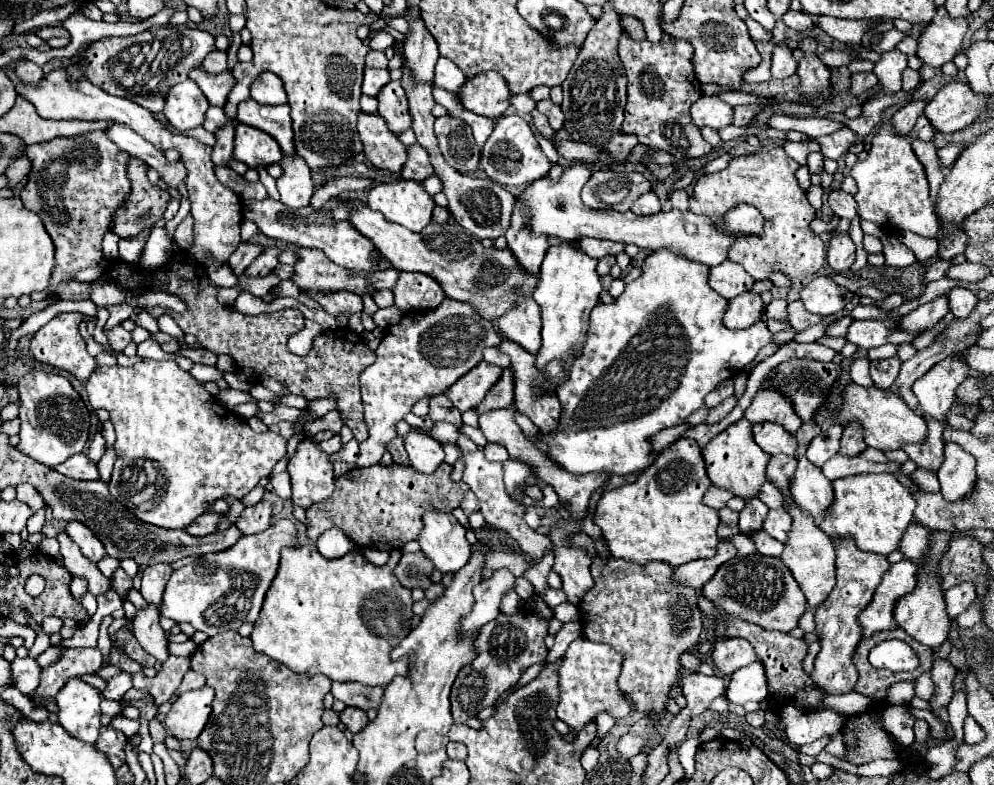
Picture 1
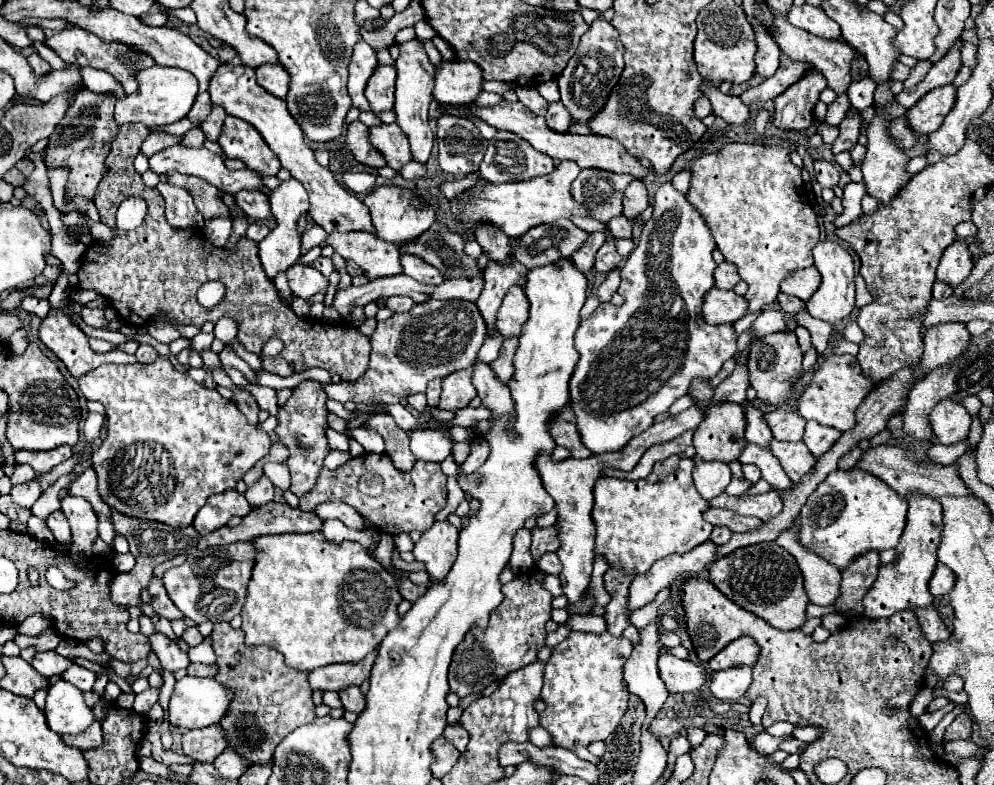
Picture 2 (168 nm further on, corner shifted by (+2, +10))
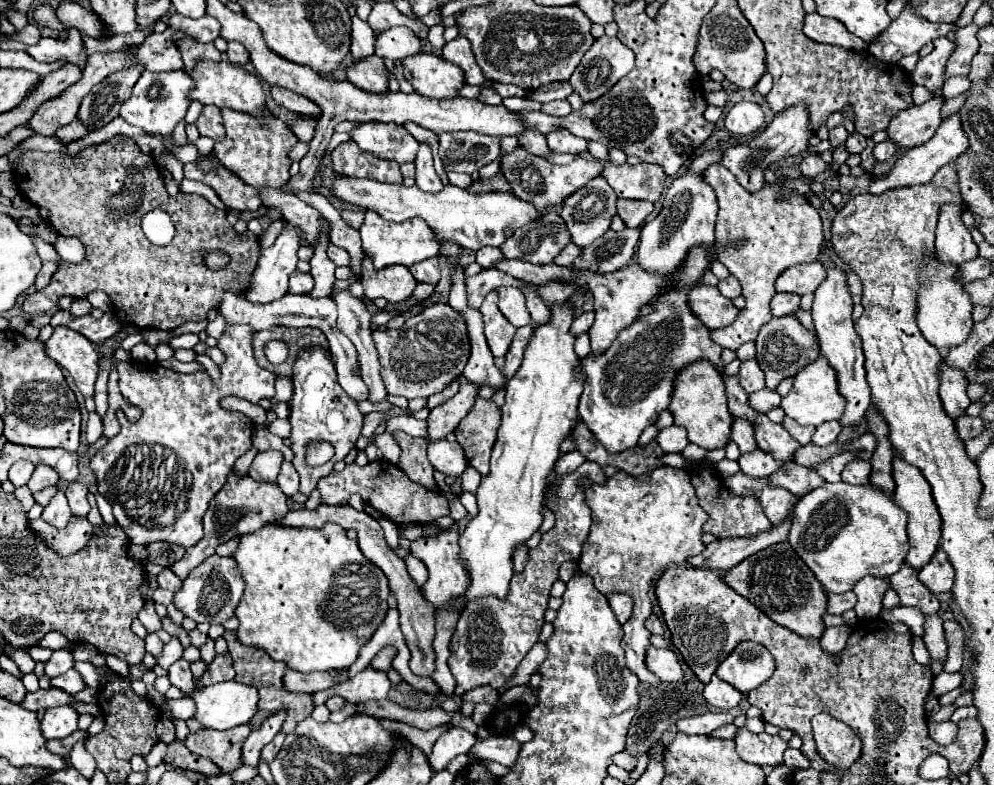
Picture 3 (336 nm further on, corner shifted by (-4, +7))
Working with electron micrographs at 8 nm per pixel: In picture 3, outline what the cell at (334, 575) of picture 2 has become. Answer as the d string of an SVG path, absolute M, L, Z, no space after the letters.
M327 523L321 529L293 529L279 525L265 525L255 533L243 535L237 551L233 553L245 579L245 593L235 611L241 621L237 639L245 645L265 649L275 661L287 663L287 667L313 673L347 669L359 657L359 649L379 629L389 609L387 599L391 595L385 573L365 559L357 541L345 535L339 525Z

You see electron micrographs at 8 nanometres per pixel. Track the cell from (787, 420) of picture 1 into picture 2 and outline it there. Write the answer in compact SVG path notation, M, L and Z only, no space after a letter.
M773 332L759 340L753 340L747 366L751 374L751 386L757 390L757 398L769 404L783 404L795 392L795 376L801 372L801 348L795 332Z

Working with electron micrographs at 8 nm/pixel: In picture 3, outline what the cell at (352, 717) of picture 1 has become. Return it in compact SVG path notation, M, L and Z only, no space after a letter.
M367 667L365 671L357 673L355 677L351 677L347 683L335 685L333 689L329 689L331 695L341 695L343 699L351 701L351 703L367 703L367 701L379 701L385 699L389 693L391 681L387 677L387 673L375 671L371 667Z

